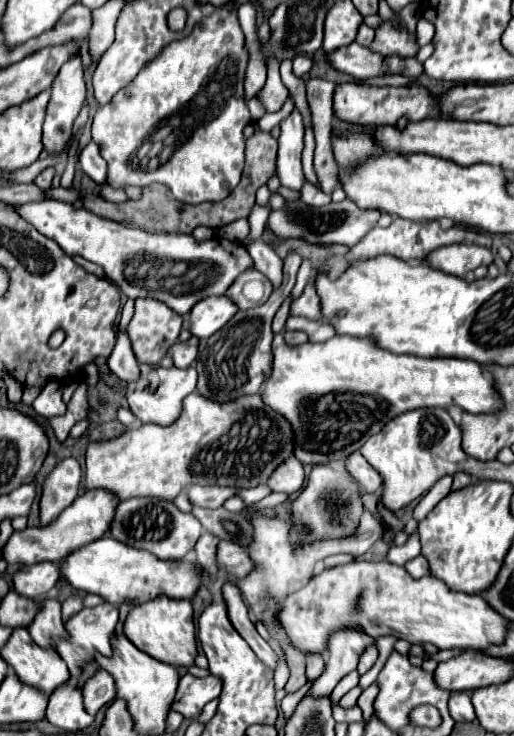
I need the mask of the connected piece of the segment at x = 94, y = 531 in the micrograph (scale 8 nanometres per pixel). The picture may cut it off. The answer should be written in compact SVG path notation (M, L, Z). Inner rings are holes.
M102 488L88 490L60 514L60 520L44 528L38 526L26 528L24 532L14 532L4 548L4 560L8 560L10 564L36 564L42 560L60 562L68 554L72 554L72 550L82 548L82 544L90 544L92 540L100 540L108 534L108 524L112 524L112 516L116 516L116 504L120 504L120 500L116 500L112 492Z

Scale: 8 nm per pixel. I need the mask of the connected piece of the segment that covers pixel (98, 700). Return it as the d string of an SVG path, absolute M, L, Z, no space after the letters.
M98 668L96 676L86 680L82 694L84 694L84 708L90 714L96 714L102 706L106 706L116 698L116 686L112 674L106 672L104 668Z

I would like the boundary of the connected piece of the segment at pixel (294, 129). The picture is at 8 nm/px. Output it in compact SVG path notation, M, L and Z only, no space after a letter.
M294 108L282 122L280 122L280 138L278 138L278 178L282 186L290 190L300 190L304 182L300 154L304 148L304 126L302 116Z

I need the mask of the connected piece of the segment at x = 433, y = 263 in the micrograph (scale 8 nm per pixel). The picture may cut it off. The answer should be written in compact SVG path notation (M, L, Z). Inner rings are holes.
M450 244L448 248L438 248L430 252L428 260L424 260L430 268L442 270L446 274L454 274L462 278L470 270L478 266L488 266L492 262L492 252L482 246L470 244Z

